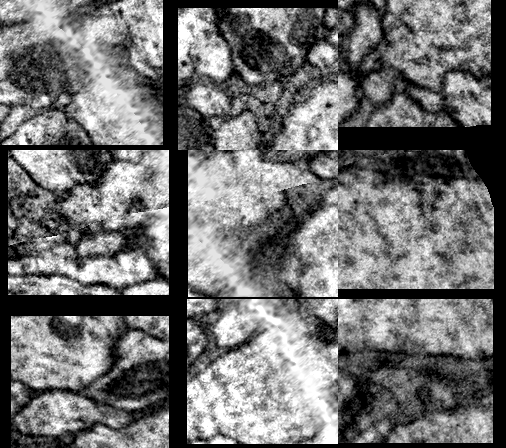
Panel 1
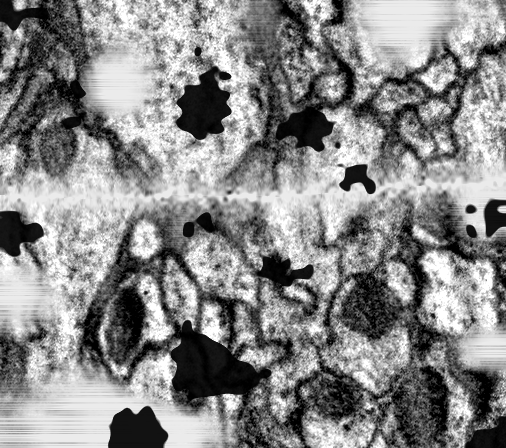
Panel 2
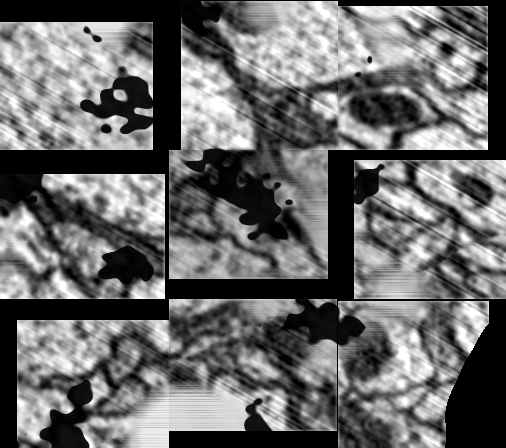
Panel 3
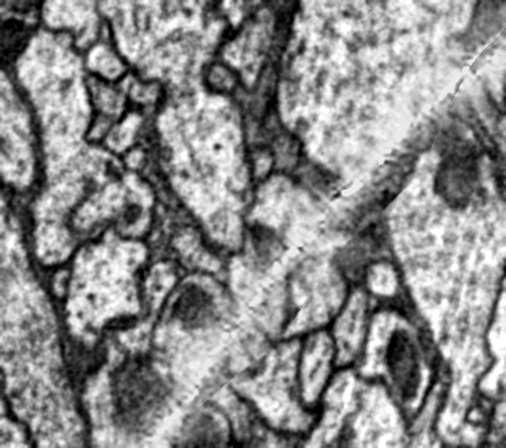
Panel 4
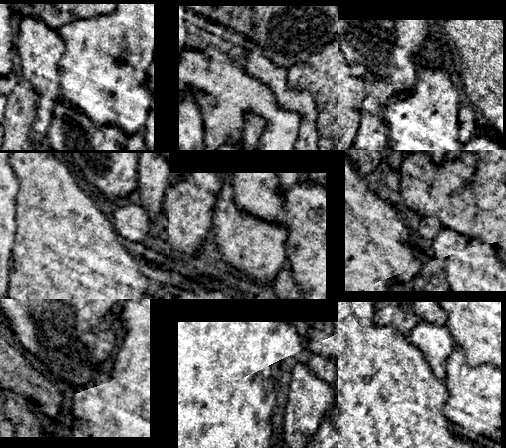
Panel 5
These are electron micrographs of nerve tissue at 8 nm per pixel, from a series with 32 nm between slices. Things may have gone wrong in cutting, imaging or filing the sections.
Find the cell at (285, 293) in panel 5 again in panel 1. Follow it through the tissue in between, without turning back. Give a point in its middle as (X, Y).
(325, 166)

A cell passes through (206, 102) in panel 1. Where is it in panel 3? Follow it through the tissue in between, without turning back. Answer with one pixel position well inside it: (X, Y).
(251, 360)

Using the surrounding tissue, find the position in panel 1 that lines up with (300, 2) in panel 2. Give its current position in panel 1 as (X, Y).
(469, 111)

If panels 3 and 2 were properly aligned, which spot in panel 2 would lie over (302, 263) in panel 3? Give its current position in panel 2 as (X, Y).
(320, 278)

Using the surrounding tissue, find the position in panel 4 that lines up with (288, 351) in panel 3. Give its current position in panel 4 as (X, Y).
(181, 308)

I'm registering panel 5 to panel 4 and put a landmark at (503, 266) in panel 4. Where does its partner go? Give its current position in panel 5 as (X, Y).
(14, 257)

